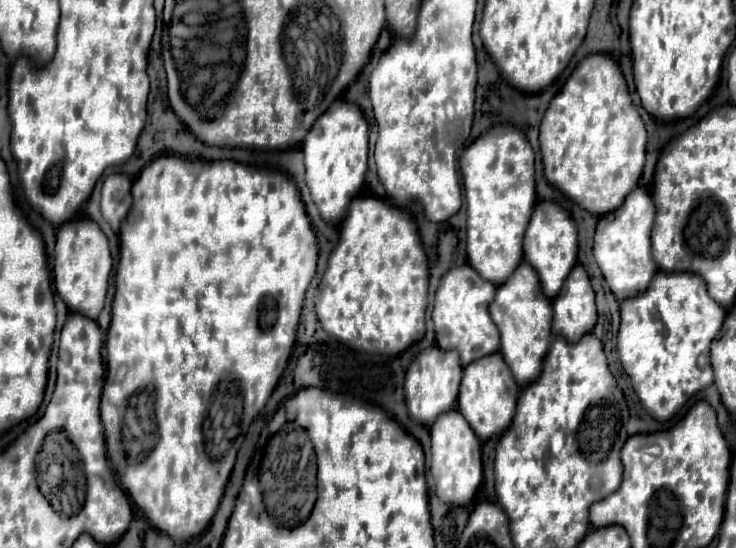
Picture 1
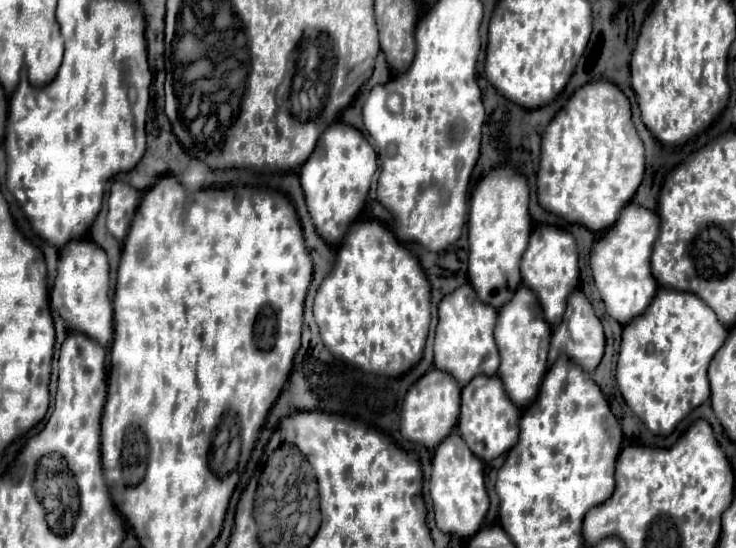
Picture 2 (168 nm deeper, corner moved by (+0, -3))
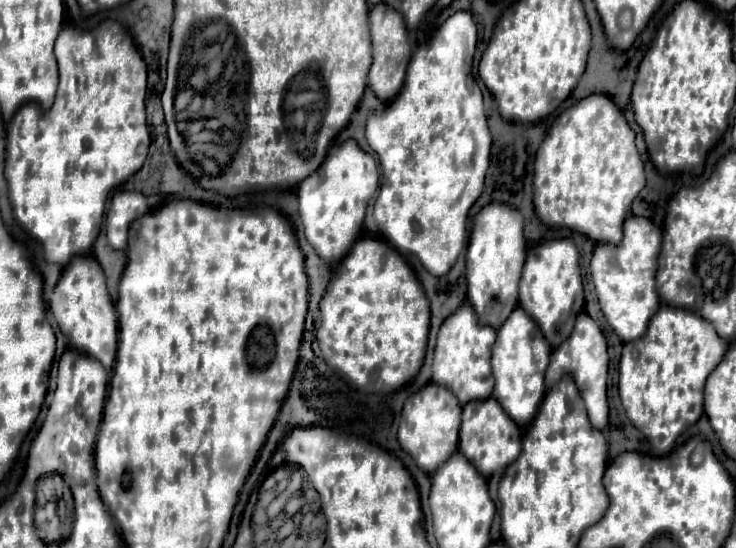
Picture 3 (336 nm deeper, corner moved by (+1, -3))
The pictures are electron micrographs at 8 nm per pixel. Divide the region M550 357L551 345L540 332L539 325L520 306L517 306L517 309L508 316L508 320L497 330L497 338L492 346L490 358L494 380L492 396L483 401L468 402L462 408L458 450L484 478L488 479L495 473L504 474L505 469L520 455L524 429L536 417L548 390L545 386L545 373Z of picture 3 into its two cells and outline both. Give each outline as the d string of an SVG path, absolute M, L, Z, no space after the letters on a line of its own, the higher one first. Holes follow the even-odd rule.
M517 306L497 330L497 338L492 346L490 364L494 384L491 397L495 397L504 412L523 429L532 423L547 393L545 373L550 357L551 345L540 332L539 325Z
M495 397L471 401L462 408L458 450L488 479L495 473L504 474L505 469L516 461L521 452L523 432L524 429L512 421Z

